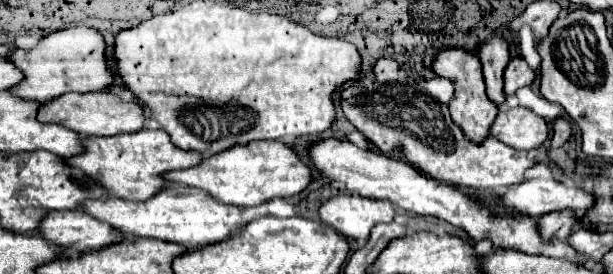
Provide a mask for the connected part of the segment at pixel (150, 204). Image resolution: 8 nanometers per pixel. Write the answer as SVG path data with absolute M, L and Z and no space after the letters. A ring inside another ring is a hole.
M171 184L147 202L127 202L113 196L109 200L89 200L85 202L83 210L101 222L111 224L121 234L177 242L189 250L227 240L247 224L247 220L241 216L243 208L217 202L217 198L205 194L205 190L189 188L185 184Z

